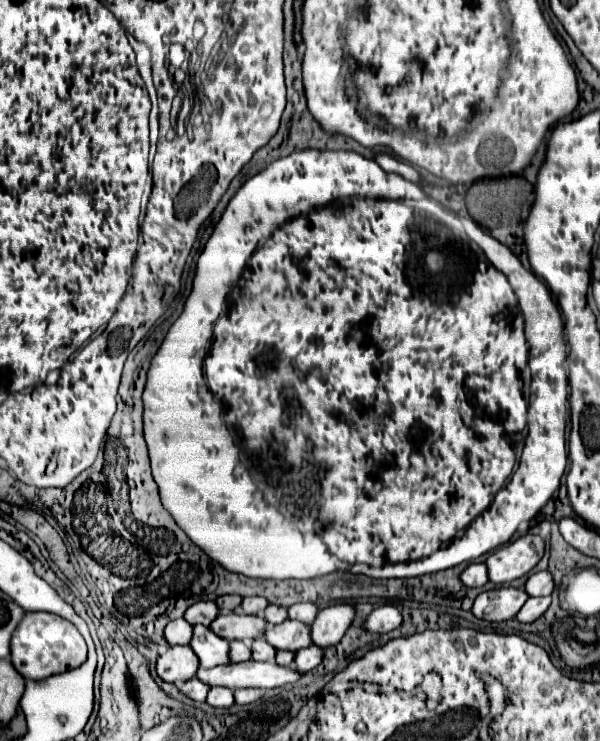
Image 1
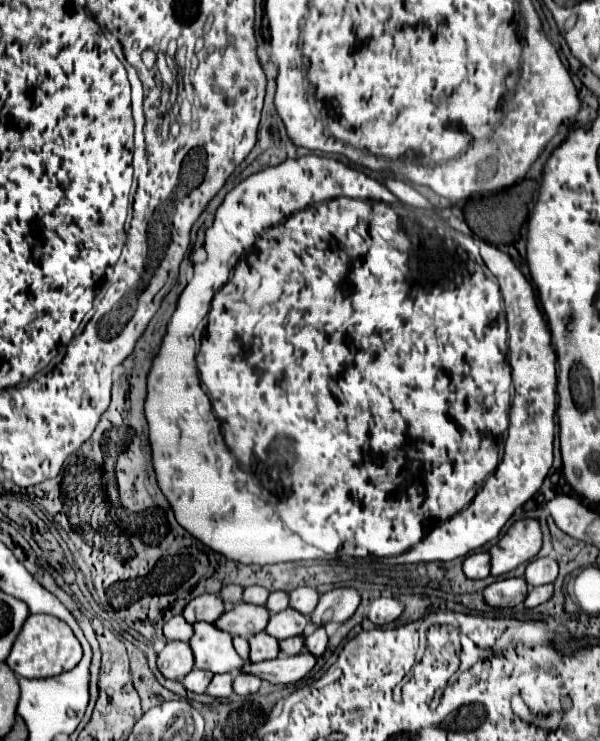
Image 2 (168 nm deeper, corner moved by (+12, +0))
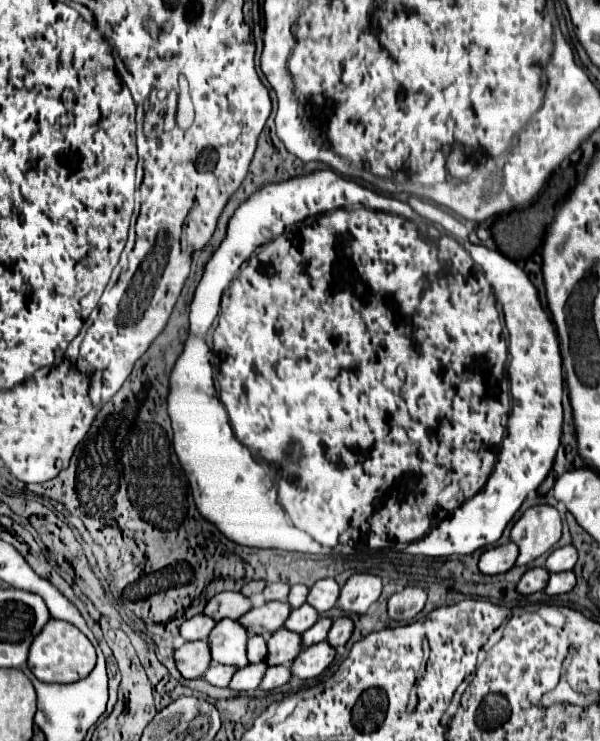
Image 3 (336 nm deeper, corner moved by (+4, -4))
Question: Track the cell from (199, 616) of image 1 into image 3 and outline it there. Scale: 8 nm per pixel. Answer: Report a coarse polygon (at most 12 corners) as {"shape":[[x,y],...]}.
{"shape":[[220,592],[202,614],[212,620],[238,620],[250,600],[240,592]]}

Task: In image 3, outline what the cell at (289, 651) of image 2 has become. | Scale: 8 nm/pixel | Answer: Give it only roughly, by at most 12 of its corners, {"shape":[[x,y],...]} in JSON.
{"shape":[[320,618],[302,634],[302,648],[326,640],[332,620]]}

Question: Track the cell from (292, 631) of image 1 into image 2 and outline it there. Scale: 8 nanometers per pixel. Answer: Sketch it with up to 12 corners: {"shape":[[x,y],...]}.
{"shape":[[294,608],[272,614],[268,634],[276,640],[298,636],[308,618]]}

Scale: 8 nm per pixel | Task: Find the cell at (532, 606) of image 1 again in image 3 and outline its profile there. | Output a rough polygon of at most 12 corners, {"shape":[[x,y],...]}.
{"shape":[[574,572],[550,574],[544,592],[548,596],[566,594],[574,588]]}

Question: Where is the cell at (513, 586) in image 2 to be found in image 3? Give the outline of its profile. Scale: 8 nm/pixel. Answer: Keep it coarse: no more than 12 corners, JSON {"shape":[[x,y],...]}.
{"shape":[[530,568],[516,584],[522,596],[546,588],[546,568]]}

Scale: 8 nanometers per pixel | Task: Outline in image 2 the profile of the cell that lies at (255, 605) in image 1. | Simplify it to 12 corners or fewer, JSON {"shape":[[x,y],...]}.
{"shape":[[248,586],[244,600],[250,604],[266,604],[270,592],[262,586]]}

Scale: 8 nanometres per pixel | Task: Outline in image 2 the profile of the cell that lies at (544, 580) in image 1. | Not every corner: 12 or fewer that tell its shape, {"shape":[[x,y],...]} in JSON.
{"shape":[[534,558],[526,566],[528,586],[554,582],[558,564],[554,558]]}

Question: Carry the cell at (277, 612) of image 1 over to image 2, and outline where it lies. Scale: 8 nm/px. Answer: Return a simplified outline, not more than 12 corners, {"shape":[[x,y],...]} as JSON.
{"shape":[[272,592],[266,608],[270,614],[288,608],[288,592]]}

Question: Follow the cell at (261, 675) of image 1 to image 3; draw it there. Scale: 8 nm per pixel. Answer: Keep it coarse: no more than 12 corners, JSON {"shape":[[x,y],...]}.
{"shape":[[322,644],[300,652],[290,664],[292,676],[310,680],[322,674],[334,650]]}

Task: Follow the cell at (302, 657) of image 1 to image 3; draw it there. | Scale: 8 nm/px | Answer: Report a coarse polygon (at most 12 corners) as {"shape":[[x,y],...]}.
{"shape":[[334,620],[328,638],[332,648],[346,644],[352,634],[352,620]]}

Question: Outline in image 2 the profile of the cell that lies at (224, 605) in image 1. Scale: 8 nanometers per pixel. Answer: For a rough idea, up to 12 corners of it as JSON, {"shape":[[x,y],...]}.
{"shape":[[236,584],[224,586],[220,596],[224,602],[238,604],[244,588]]}

